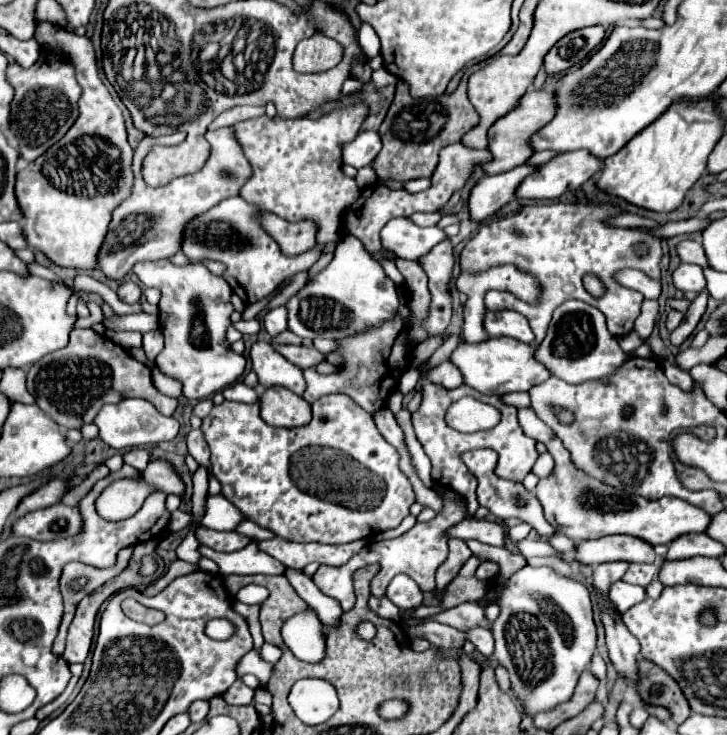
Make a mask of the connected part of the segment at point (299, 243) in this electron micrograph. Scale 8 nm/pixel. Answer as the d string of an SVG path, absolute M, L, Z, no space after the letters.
M263 214L263 226L265 230L277 240L283 254L303 254L315 246L315 232L317 226L313 222L287 222L277 218L275 214Z

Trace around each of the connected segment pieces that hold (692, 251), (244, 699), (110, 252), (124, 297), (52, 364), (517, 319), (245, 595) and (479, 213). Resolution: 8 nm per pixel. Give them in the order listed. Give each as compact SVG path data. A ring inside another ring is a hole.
M685 240L677 246L677 252L679 252L679 258L681 262L687 262L687 264L697 264L701 268L709 268L709 262L707 262L707 256L703 254L703 244L701 242L693 242L693 240Z
M231 686L231 690L227 690L223 694L223 698L225 698L227 704L243 706L243 704L251 704L253 702L253 694L255 694L255 690L251 690L249 686Z
M229 126L229 128L207 132L211 154L199 172L179 176L161 188L151 188L149 184L145 184L141 176L141 164L143 164L143 158L149 154L149 150L153 146L177 146L183 140L185 140L185 132L173 132L169 136L159 136L159 138L145 136L139 142L135 156L133 156L133 174L135 174L133 192L113 212L113 220L109 224L107 238L99 252L99 270L105 272L105 276L123 278L135 262L161 260L161 258L169 258L181 252L183 230L187 228L187 222L191 222L191 218L197 218L199 214L205 214L207 210L217 206L221 200L237 196L239 190L243 188L243 182L251 178L251 164L247 162L247 158L243 156L243 150L239 148L235 130ZM223 170L233 172L233 178L227 180L223 176Z
M125 280L125 282L121 282L121 286L117 288L117 296L119 296L119 300L125 302L125 304L135 304L135 302L139 302L139 298L141 298L141 288L139 288L133 280Z
M75 328L71 332L71 340L65 348L53 352L53 354L47 354L39 362L35 362L27 372L27 390L35 398L35 404L63 428L81 428L83 424L91 424L95 420L95 414L99 414L99 410L105 404L119 404L125 398L145 398L151 404L155 404L161 410L161 414L165 414L165 416L171 416L177 408L177 400L167 398L153 386L151 368L137 362L125 348L121 348L119 344L111 342L109 338L93 332L91 328Z
M511 310L487 312L485 330L491 338L509 336L519 342L527 342L527 344L533 342L533 332L529 328L529 322L519 312L511 312Z
M250 584L237 592L235 599L247 605L260 605L269 596L269 591L259 585Z
M523 164L523 166L517 166L515 170L495 174L495 176L485 176L483 180L479 180L477 186L471 190L471 198L469 198L471 218L485 220L487 216L495 214L515 196L519 182L523 182L523 178L527 178L535 170L537 166Z

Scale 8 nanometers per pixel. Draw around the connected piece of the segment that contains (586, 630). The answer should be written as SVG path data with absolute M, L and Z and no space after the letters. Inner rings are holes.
M523 566L517 574L513 574L503 590L495 594L501 606L499 618L493 622L493 638L495 652L491 654L491 666L505 666L511 678L511 696L513 702L521 708L525 716L535 716L539 712L549 712L555 706L567 702L573 696L579 676L589 668L591 658L597 646L597 626L593 622L593 608L587 586L559 576L551 566Z

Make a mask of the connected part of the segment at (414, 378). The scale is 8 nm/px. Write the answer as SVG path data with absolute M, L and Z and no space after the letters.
M409 366L409 368L407 368L407 374L399 380L399 386L397 386L397 388L399 388L403 394L407 394L407 392L411 392L411 390L417 388L419 378L421 378L421 374L419 374L417 366Z

